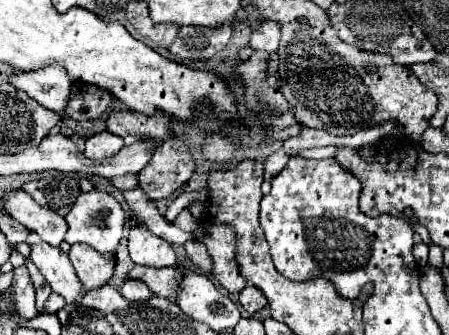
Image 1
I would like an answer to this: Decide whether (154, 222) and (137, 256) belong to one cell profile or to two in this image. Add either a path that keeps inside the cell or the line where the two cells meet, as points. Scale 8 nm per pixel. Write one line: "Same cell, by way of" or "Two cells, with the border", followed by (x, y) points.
Two cells, with the border (143, 225), (145, 225), (149, 232), (175, 247)

